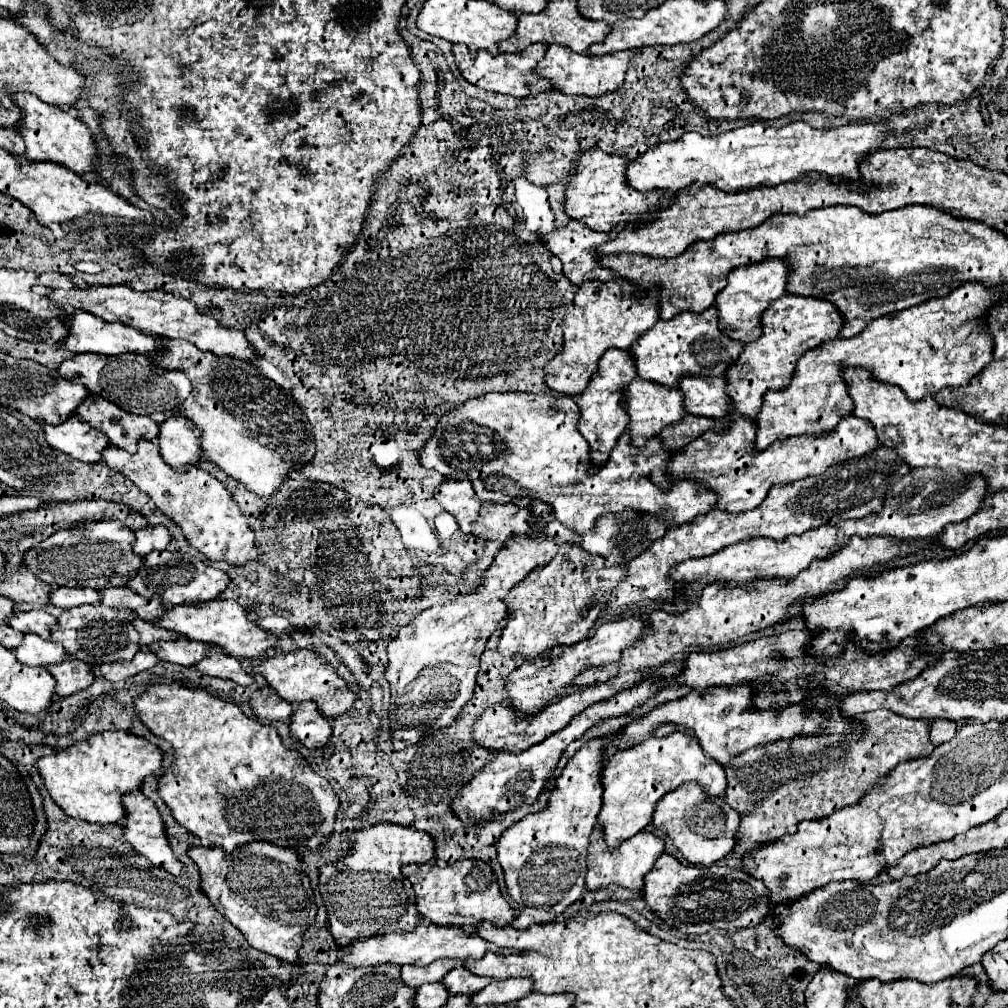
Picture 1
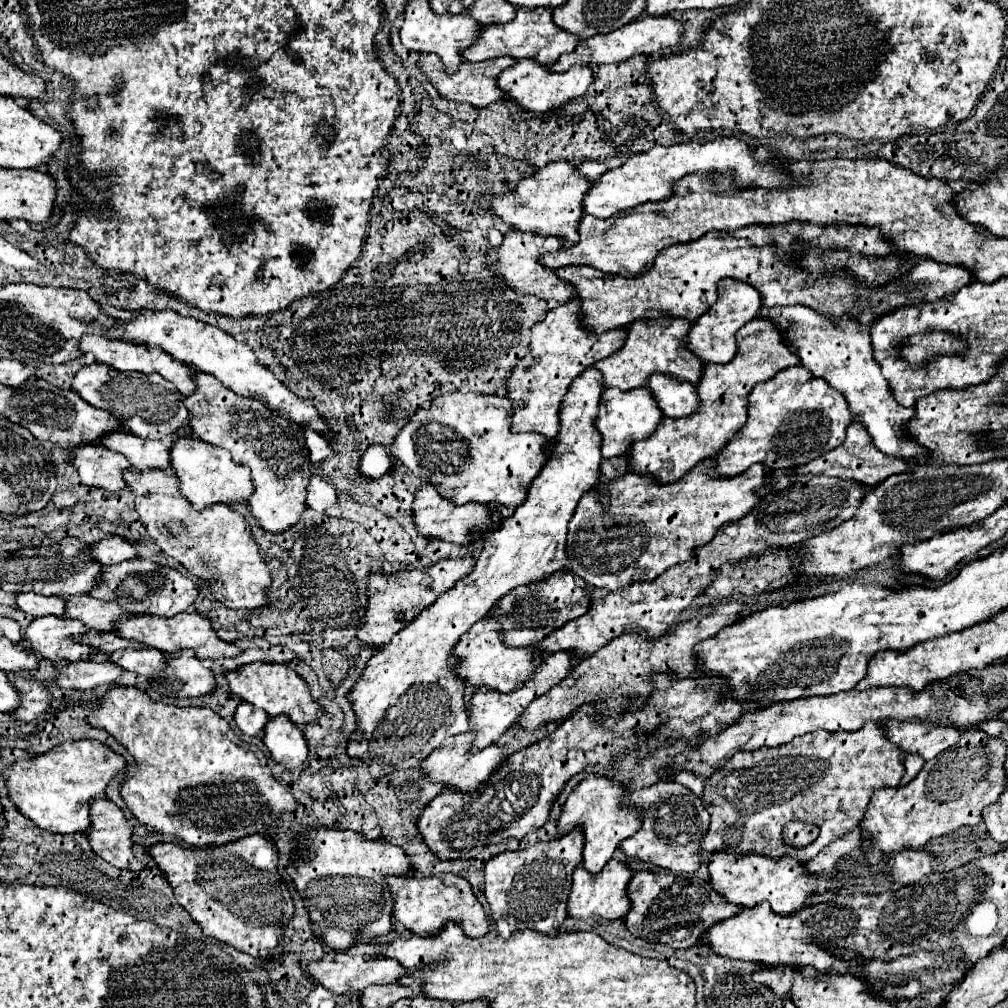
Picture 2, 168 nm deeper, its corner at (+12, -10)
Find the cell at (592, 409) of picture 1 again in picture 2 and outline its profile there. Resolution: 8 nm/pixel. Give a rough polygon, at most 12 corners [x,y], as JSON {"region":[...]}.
{"region":[[587,368],[527,500],[349,690],[347,754],[417,768],[469,732],[453,646],[511,588],[565,568],[601,476]]}

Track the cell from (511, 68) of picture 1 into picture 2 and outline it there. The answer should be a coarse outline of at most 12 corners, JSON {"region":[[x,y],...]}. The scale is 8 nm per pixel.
{"region":[[435,54],[417,64],[439,96],[485,108],[505,98],[497,74],[517,60],[461,62],[445,74]]}

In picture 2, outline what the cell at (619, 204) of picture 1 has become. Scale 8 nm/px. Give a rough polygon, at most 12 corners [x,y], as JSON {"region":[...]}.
{"region":[[567,160],[521,178],[491,210],[509,226],[579,242],[591,182]]}

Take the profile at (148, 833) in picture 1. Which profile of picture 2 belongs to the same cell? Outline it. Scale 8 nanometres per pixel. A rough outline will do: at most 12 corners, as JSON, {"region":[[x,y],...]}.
{"region":[[103,796],[91,800],[91,850],[115,868],[141,872],[133,826]]}

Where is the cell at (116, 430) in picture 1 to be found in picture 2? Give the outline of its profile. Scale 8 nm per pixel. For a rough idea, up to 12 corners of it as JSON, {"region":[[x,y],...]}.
{"region":[[111,432],[101,442],[139,472],[171,468],[169,438]]}

